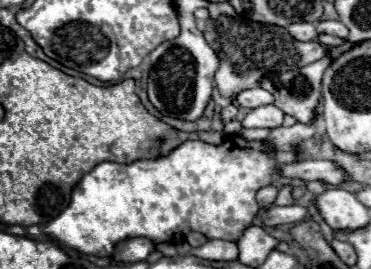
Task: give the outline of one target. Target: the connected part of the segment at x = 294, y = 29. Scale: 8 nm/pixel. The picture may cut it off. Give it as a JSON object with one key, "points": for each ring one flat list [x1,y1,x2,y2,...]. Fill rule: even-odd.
{"points":[[298,21,298,23,292,23,286,27,288,33,298,39,298,41,314,41,318,39,318,33,316,33,316,27,312,23,306,23,306,21]]}

